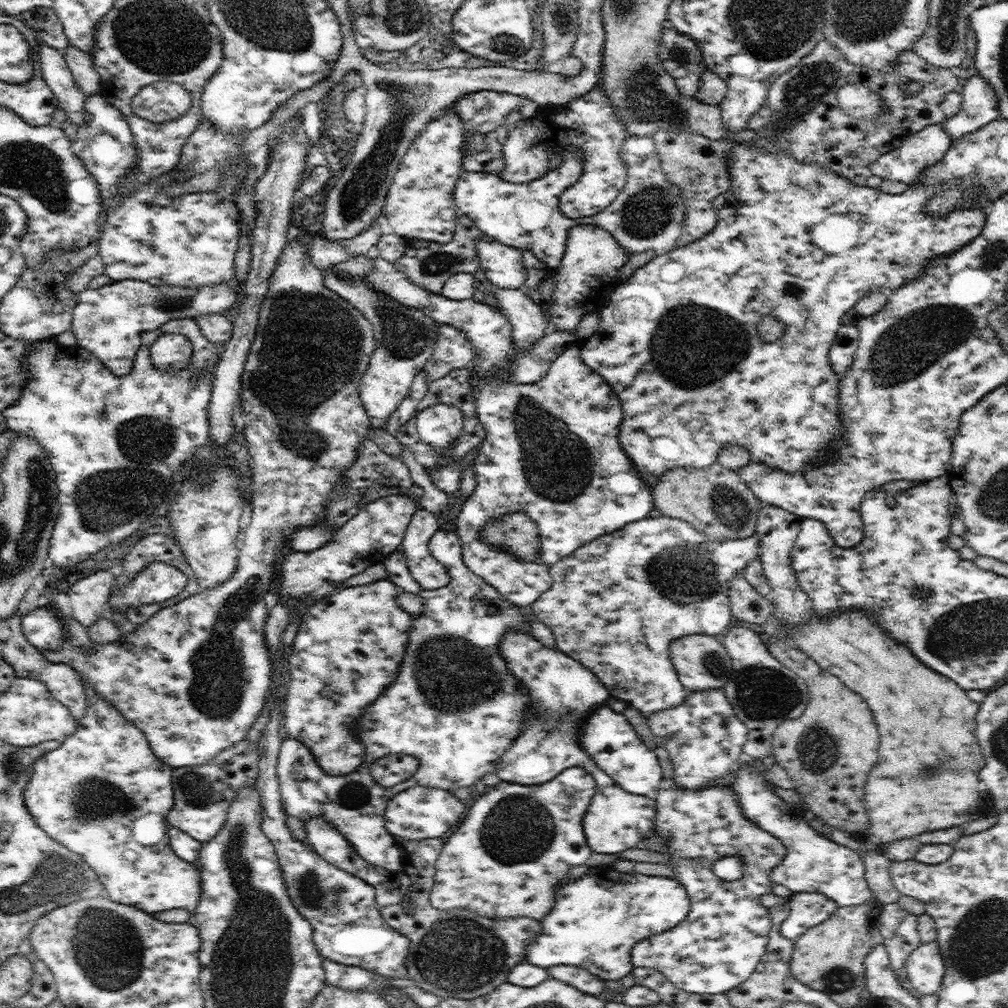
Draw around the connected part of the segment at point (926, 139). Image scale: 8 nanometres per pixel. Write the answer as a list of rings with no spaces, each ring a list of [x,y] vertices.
[[[930,124],[927,128],[916,132],[905,139],[897,150],[886,153],[869,165],[872,175],[881,177],[883,180],[894,180],[902,183],[918,183],[919,177],[925,168],[929,168],[942,159],[952,145],[952,138],[946,131],[945,124]]]

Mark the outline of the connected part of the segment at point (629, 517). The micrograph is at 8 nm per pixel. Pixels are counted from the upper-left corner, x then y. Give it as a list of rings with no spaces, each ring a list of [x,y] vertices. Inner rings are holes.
[[[380,257],[372,259],[372,269],[366,273],[366,284],[398,304],[424,312],[439,324],[458,328],[476,350],[478,363],[471,368],[469,384],[472,385],[476,414],[486,436],[481,442],[480,450],[476,452],[478,454],[472,466],[476,488],[465,498],[452,526],[462,543],[462,556],[466,566],[491,585],[502,599],[516,607],[529,608],[553,586],[553,579],[548,572],[550,566],[560,560],[574,558],[582,544],[617,531],[635,520],[642,520],[655,508],[651,486],[640,478],[636,465],[628,459],[627,451],[622,450],[618,439],[623,418],[620,399],[612,387],[582,361],[579,344],[568,348],[554,359],[546,372],[547,376],[539,382],[518,384],[514,380],[501,380],[500,374],[510,370],[514,342],[512,325],[506,313],[498,306],[474,299],[454,300],[442,294],[434,294],[415,285],[394,263]],[[514,512],[524,512],[538,524],[540,557],[536,561],[525,561],[522,557],[516,557],[482,539],[486,524],[494,522],[498,516]]]

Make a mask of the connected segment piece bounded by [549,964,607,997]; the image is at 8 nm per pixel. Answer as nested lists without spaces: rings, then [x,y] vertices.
[[[556,965],[549,969],[549,976],[570,984],[570,986],[574,986],[574,988],[592,996],[598,997],[602,992],[606,991],[607,981],[588,972],[584,966]]]

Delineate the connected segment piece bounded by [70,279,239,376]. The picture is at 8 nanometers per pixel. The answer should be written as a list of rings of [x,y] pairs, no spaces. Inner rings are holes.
[[[132,279],[113,281],[98,289],[87,287],[79,292],[70,330],[76,337],[76,346],[95,354],[116,376],[126,376],[132,372],[135,354],[141,347],[142,332],[152,332],[172,319],[194,319],[198,315],[220,313],[238,302],[237,290],[226,284],[184,288],[152,286],[142,280]]]

